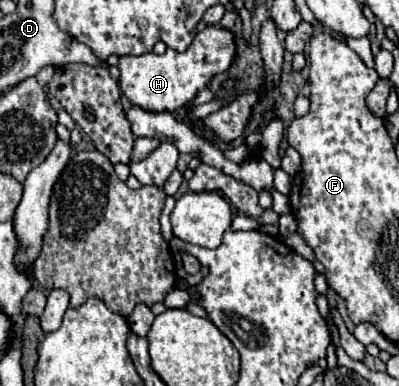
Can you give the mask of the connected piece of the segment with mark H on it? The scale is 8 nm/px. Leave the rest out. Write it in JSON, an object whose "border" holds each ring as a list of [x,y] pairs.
{"border":[[[209,25],[195,35],[193,43],[183,53],[167,49],[163,55],[155,55],[155,53],[145,53],[137,57],[123,55],[119,61],[119,69],[121,69],[119,87],[135,107],[155,113],[157,111],[175,113],[183,109],[187,103],[191,103],[197,91],[207,87],[213,75],[227,71],[233,61],[233,55],[235,55],[233,33]]]}

